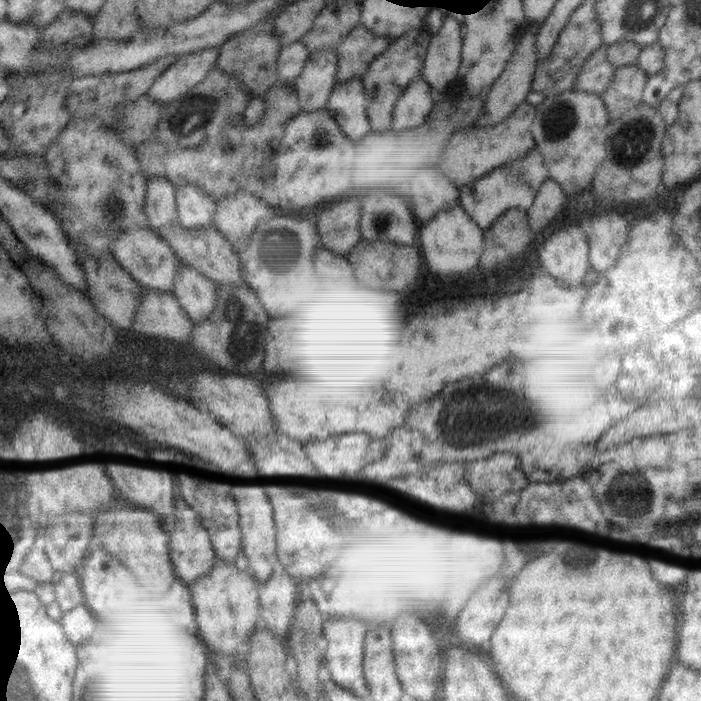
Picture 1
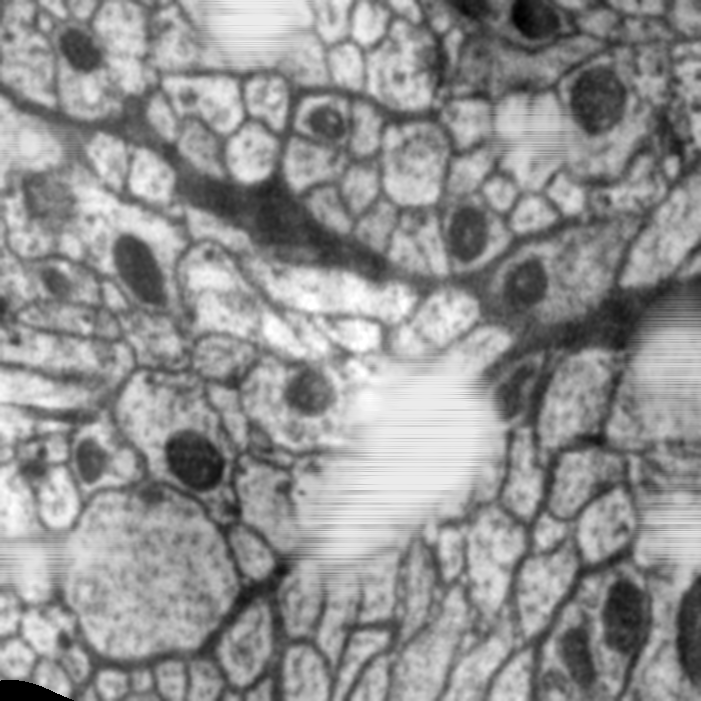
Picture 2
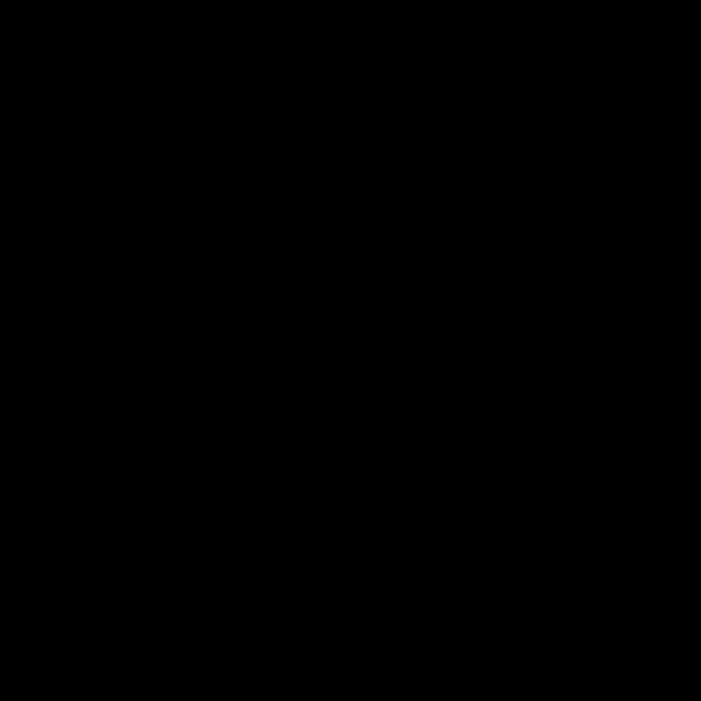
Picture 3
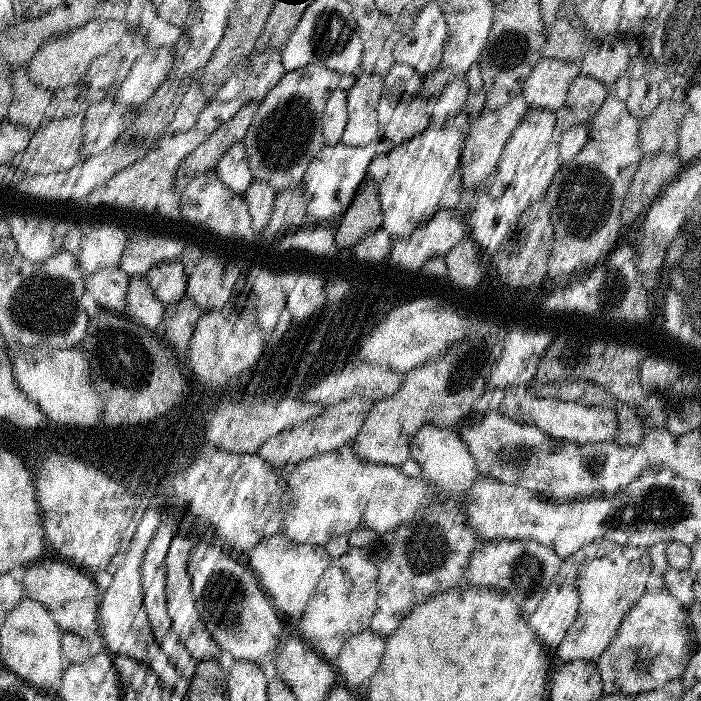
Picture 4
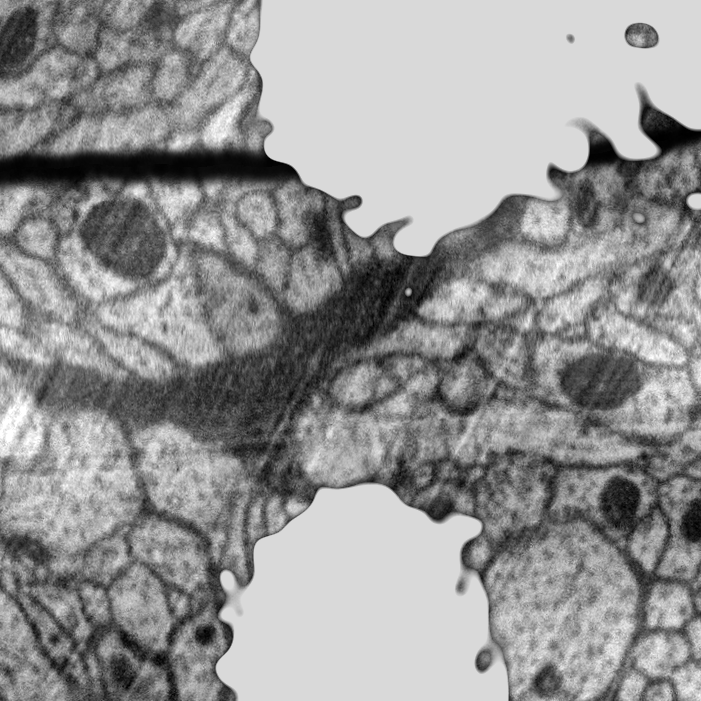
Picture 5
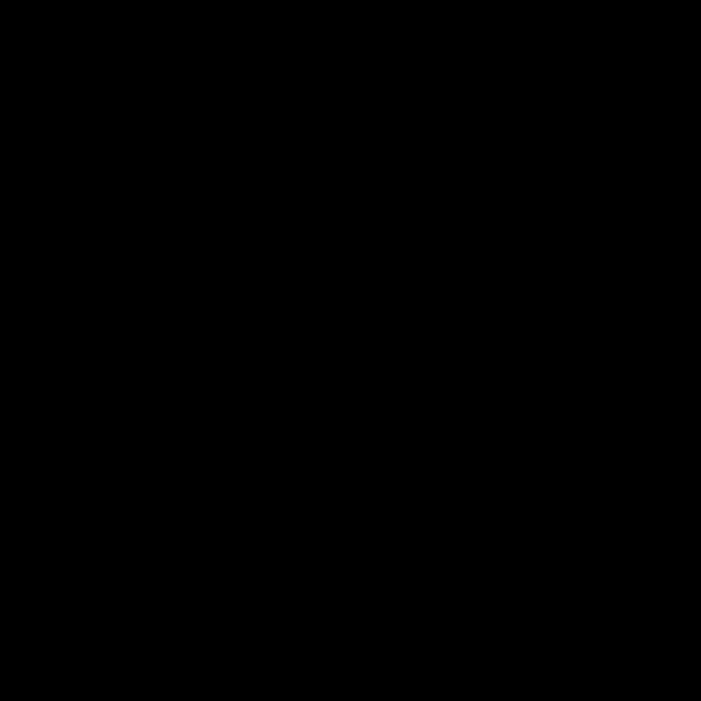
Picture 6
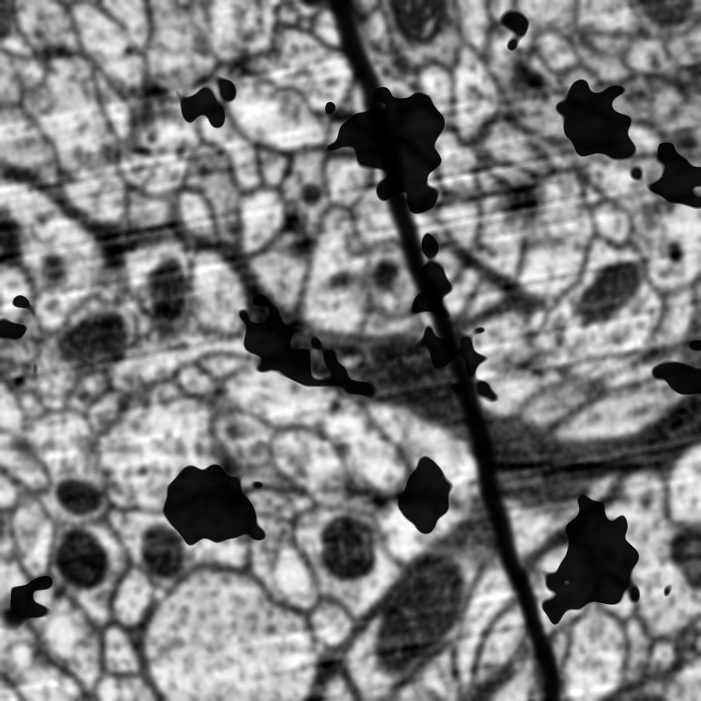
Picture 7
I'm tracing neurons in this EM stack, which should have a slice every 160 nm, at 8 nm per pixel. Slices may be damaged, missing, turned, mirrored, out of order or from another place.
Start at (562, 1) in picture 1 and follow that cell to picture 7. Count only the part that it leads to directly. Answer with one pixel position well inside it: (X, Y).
(276, 118)

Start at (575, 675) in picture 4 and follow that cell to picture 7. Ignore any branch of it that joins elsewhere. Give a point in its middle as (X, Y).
(122, 657)

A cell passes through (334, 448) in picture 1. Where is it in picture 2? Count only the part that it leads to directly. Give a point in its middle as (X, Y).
(353, 336)

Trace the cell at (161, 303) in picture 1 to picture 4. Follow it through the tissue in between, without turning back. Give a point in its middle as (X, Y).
(141, 304)

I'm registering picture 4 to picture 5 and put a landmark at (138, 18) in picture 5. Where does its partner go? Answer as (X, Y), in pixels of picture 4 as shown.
(57, 91)

